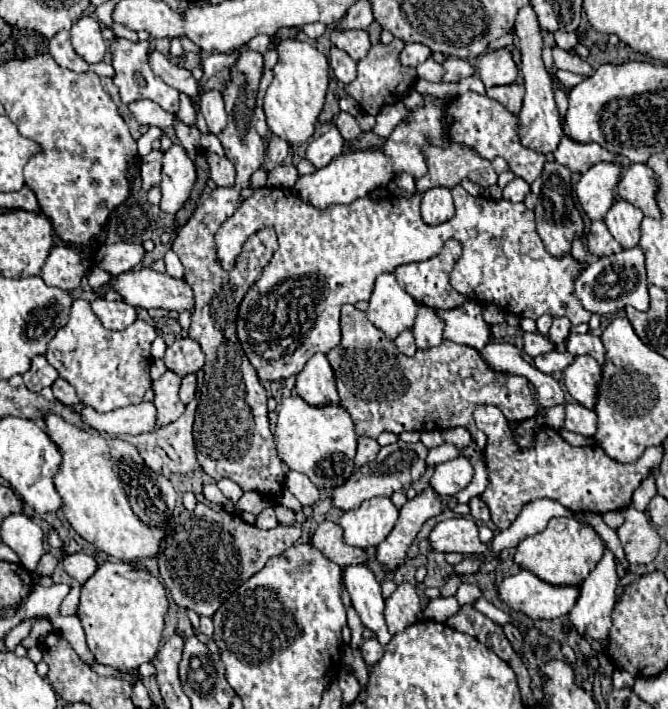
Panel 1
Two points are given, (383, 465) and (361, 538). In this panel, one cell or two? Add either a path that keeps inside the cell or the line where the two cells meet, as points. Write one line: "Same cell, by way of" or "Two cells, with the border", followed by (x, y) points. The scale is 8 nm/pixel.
Two cells, with the border (342, 511), (347, 512), (348, 510), (357, 510), (358, 506), (362, 505), (362, 502), (370, 500), (370, 498), (382, 496), (390, 497)

